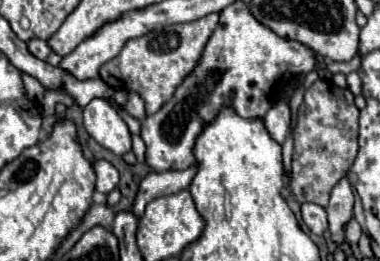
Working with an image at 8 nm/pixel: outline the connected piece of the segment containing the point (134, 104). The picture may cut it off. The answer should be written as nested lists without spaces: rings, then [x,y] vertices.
[[[134,91],[128,93],[128,101],[126,101],[124,109],[126,109],[132,117],[136,117],[136,119],[144,119],[144,117],[146,117],[146,113],[144,113],[144,99],[142,99],[138,93],[134,93]]]

